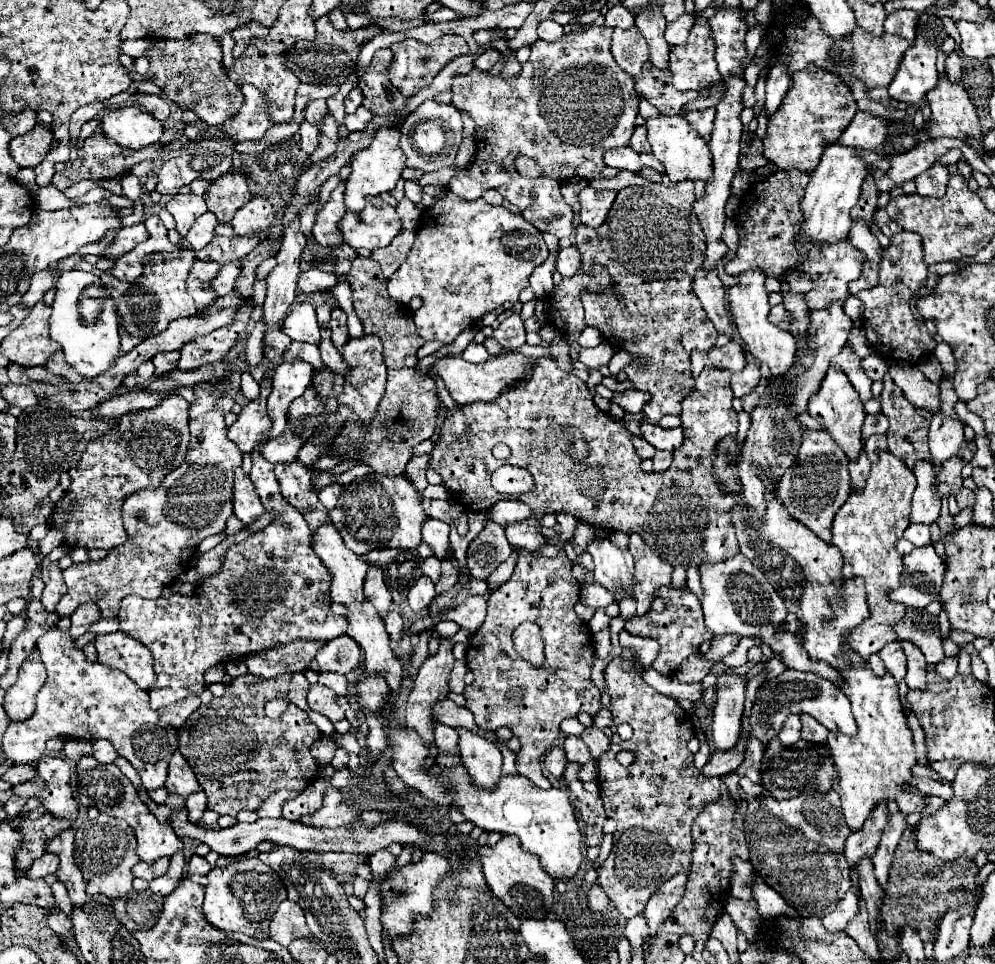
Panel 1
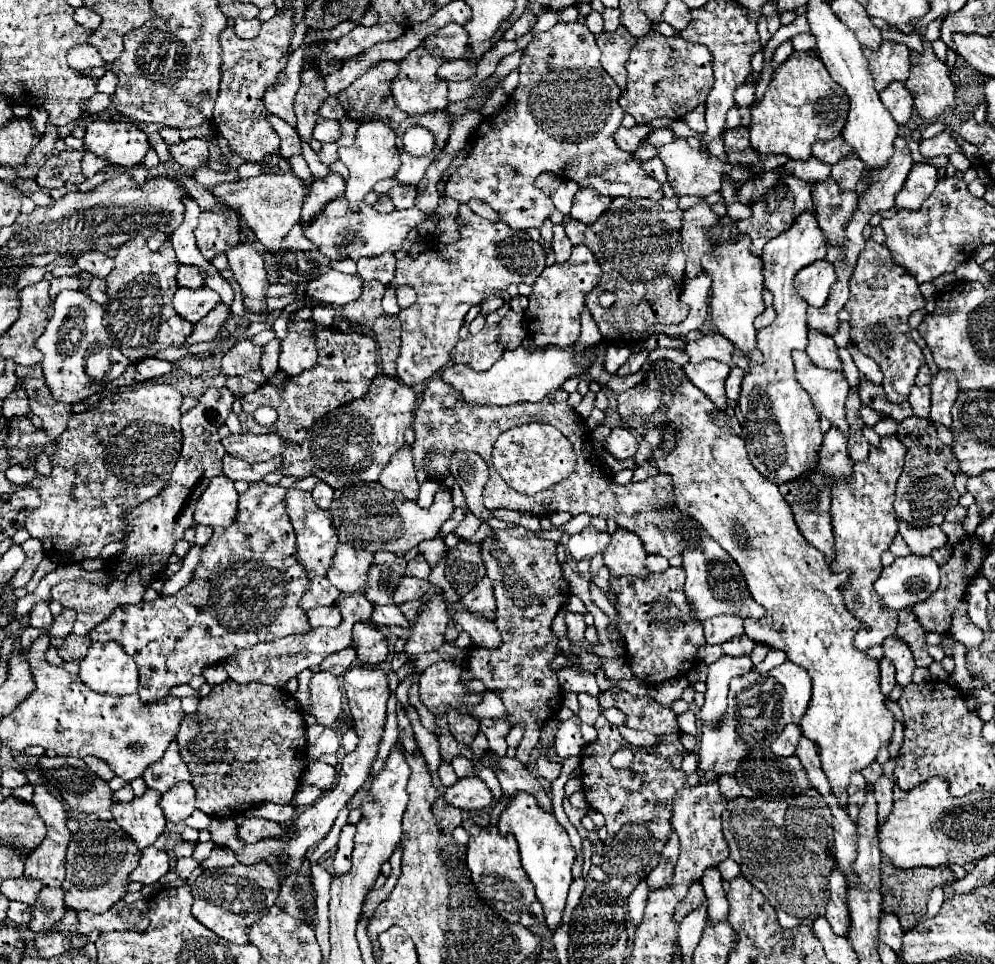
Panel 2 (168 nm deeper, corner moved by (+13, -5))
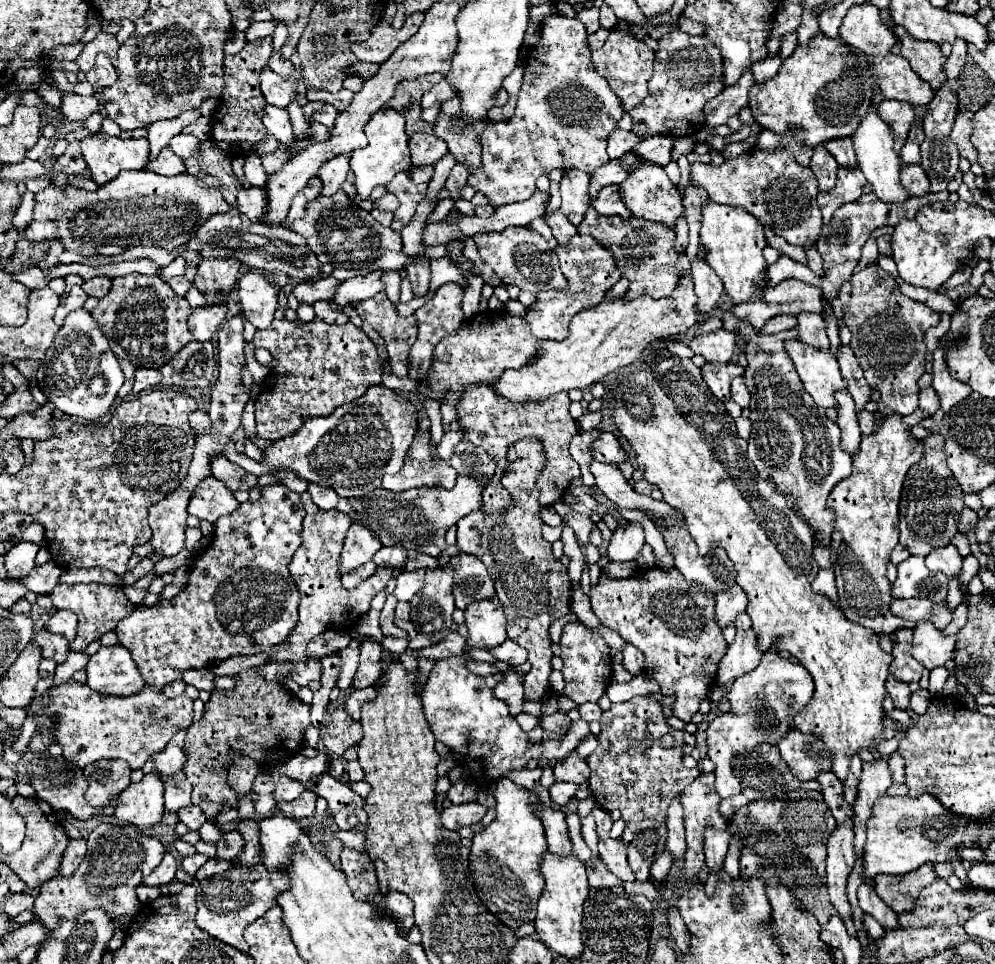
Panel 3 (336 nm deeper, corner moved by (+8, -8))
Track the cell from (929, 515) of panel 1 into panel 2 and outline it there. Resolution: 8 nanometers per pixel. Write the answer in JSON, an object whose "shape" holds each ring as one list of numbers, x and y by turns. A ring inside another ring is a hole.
{"shape":[[899,522,899,534,905,538,911,552,917,556,927,556,927,554,931,554,931,550,947,544,947,536,939,526,919,528,919,526]]}

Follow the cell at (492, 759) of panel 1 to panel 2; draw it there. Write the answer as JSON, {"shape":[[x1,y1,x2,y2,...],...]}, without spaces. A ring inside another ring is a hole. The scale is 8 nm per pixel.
{"shape":[[471,774,449,786,445,790,445,800,461,810,481,810,493,802,493,794,477,774]]}

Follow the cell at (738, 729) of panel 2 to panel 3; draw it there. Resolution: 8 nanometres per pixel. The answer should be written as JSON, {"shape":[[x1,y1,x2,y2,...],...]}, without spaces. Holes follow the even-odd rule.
{"shape":[[772,645,768,651,762,653,760,665,742,677,738,677,726,695,726,699,732,705,730,713,718,715,708,725,708,755,716,763,716,791,722,799,738,795,742,791,740,781,732,775,732,759,736,751,752,749,760,743,772,743,780,737,784,737,790,731,794,715,808,705,808,699,812,699,814,683,808,671,804,667,790,663,788,659,778,655,778,649],[790,699,796,699,794,705,790,705]]}

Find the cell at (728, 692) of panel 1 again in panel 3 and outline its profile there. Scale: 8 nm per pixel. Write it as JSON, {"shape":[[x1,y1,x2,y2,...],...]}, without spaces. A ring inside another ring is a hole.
{"shape":[[738,631,736,639,728,645,726,655,718,663,718,683,728,687,736,677,748,673,760,661,760,651,756,647,756,631]]}

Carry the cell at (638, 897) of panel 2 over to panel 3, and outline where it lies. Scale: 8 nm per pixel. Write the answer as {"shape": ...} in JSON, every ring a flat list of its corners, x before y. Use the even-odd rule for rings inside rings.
{"shape":[[664,849,662,853,660,853,660,857,654,861,654,865,652,865,652,877,654,879,658,879,658,881,664,881,664,877,670,873,670,869,672,869,672,861,674,857,672,857,672,853,668,851,668,849]]}

